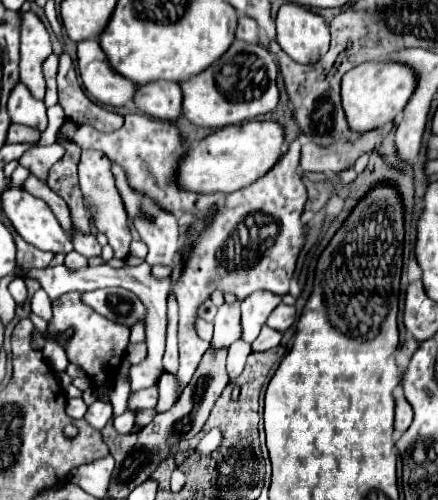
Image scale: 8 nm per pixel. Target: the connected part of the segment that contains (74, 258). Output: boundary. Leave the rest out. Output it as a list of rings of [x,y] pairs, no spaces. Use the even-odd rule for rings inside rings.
[[[71,251],[71,253],[67,253],[67,257],[65,257],[65,263],[63,263],[67,269],[81,269],[81,267],[87,267],[87,259],[83,257],[83,255],[79,255],[77,251]]]

